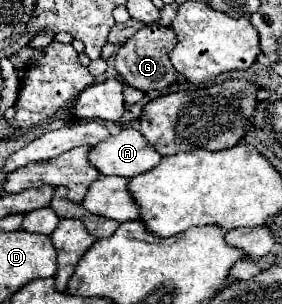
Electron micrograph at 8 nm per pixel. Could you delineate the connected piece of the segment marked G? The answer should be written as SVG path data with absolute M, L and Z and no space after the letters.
M150 25L142 27L138 33L134 33L116 53L116 71L118 75L134 89L140 91L164 91L168 85L176 81L176 69L172 67L168 53L176 45L176 35L170 27Z

